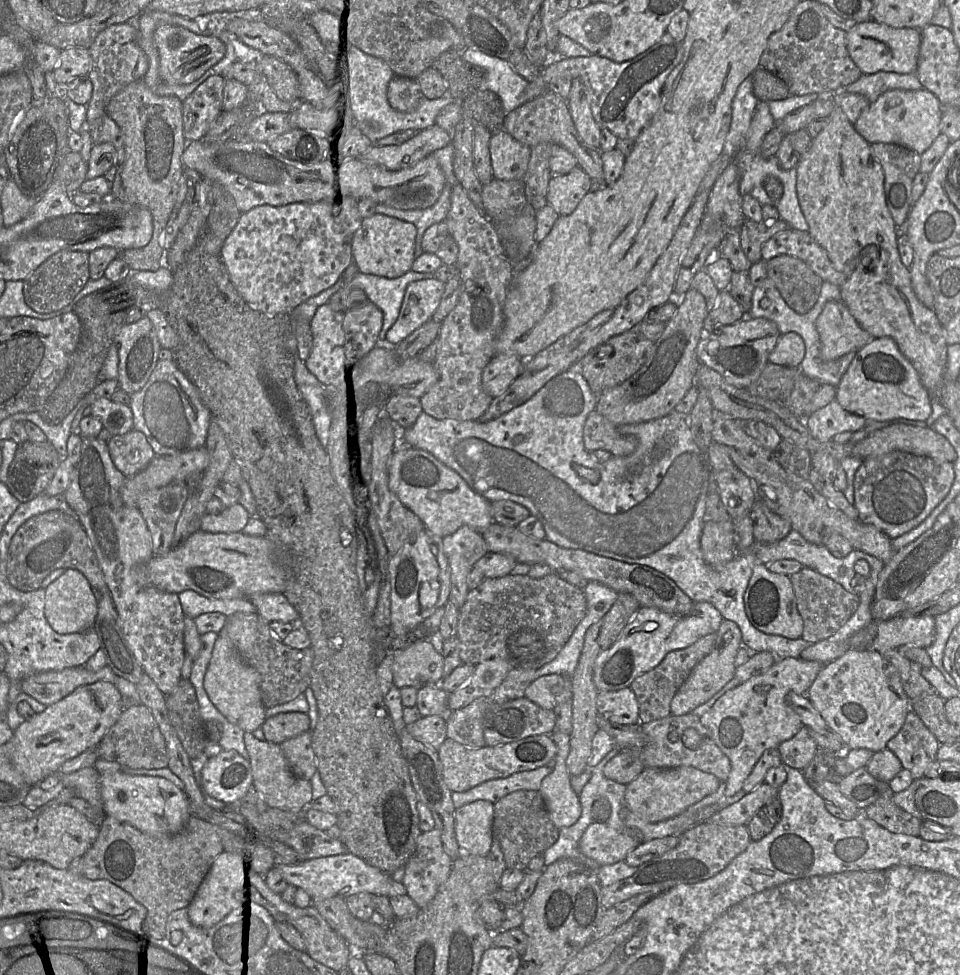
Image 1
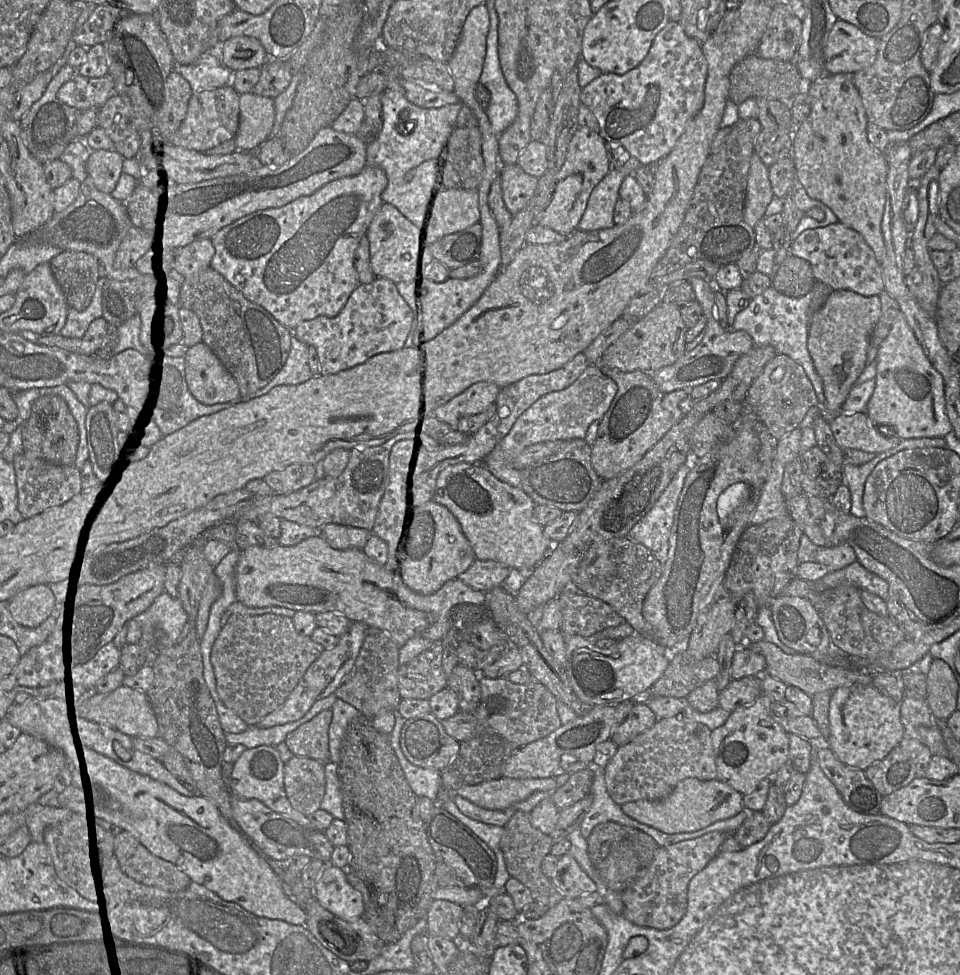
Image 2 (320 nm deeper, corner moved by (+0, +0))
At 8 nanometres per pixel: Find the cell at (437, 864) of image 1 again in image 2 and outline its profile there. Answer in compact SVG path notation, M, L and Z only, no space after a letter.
M434 899L427 915L427 934L460 940L463 907L444 899Z

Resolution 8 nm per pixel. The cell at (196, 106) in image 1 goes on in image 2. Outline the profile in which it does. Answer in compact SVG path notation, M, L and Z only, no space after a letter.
M231 86L193 94L189 100L186 116L180 124L172 145L184 149L205 152L234 139L240 120L240 94Z

